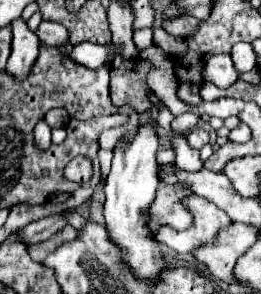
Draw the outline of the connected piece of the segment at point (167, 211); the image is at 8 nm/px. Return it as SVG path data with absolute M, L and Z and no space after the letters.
M159 182L157 198L151 206L151 216L149 216L151 230L155 232L163 224L173 226L175 230L185 230L187 226L191 226L191 222L193 222L191 214L181 204L181 200L189 194L191 194L191 190L187 190L183 186L167 186L167 184Z

